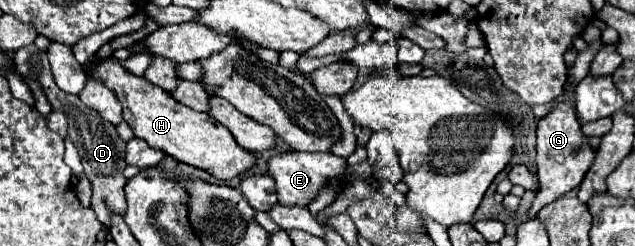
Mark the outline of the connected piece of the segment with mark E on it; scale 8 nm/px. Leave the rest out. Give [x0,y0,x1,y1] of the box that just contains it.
[268,151,346,207]

